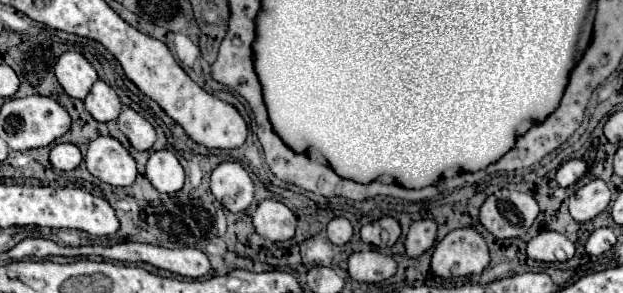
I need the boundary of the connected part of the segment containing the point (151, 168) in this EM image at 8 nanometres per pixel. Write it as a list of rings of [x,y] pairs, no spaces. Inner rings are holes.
[[[153,150],[147,162],[147,178],[149,182],[165,194],[173,194],[183,188],[183,166],[169,150]]]

